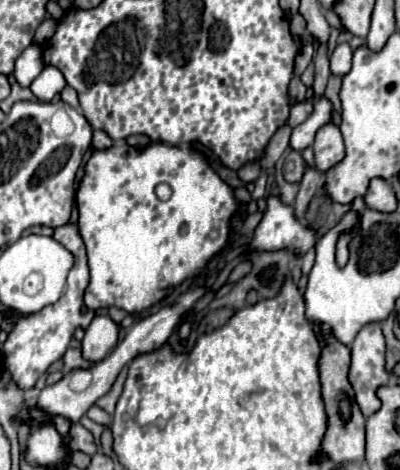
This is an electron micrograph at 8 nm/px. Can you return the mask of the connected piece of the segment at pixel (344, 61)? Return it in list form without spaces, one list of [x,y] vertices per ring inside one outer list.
[[[339,44],[331,54],[331,74],[345,76],[351,68],[351,48],[347,44]]]

